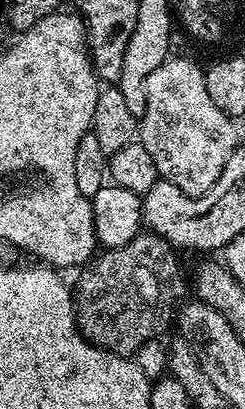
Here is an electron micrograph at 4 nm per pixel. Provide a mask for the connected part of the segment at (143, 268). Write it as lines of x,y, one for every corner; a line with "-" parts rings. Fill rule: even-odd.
150,233
135,235
128,244
121,245
120,248
104,250
94,260
93,266
87,269
92,271
84,270
79,284
74,284
73,287
75,318
79,320
79,330
86,339
102,351
129,359
138,353
143,342
165,336
167,326
170,323
172,326
177,305
182,304
189,295
189,279
188,276
187,279
183,276
179,258
181,255
176,248
166,243
160,235

